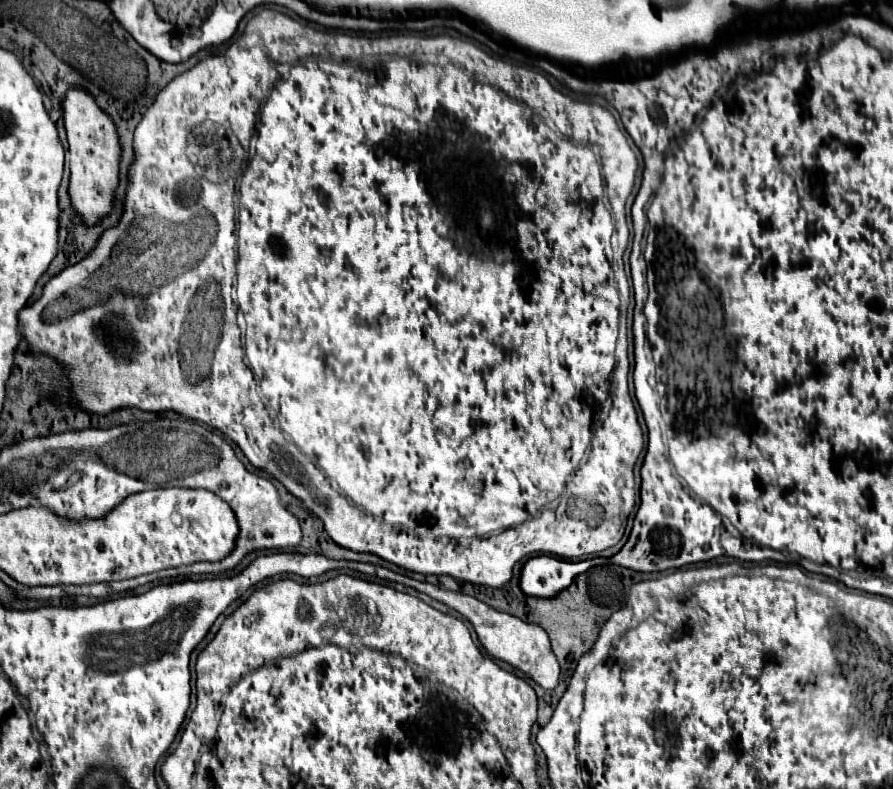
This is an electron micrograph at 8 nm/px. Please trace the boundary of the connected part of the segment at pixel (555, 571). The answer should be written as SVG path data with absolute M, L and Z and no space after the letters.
M532 557L520 573L520 589L528 597L554 597L566 589L575 577L601 565L601 557L570 563L556 557Z

